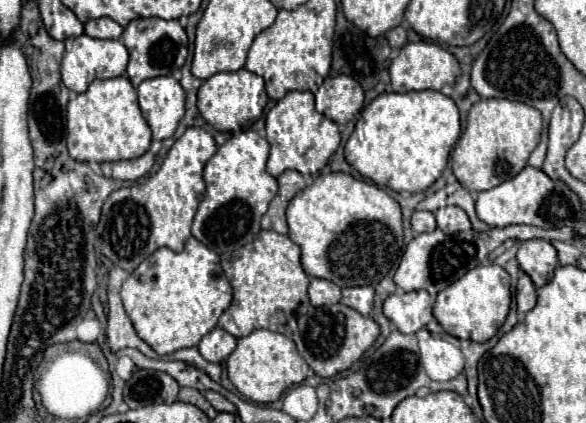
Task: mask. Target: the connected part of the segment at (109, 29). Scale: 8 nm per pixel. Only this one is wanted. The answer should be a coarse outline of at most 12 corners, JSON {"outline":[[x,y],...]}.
{"outline":[[112,18],[86,22],[92,38],[118,40],[124,30]]}

